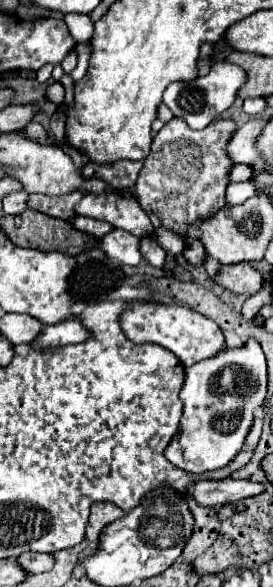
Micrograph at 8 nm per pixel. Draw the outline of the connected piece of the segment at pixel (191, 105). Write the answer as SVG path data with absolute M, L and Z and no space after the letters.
M218 60L212 64L212 70L206 76L200 76L194 82L172 82L164 90L164 104L172 110L174 116L184 118L192 130L202 130L234 104L236 94L244 84L246 72L240 66L234 66L226 60Z

